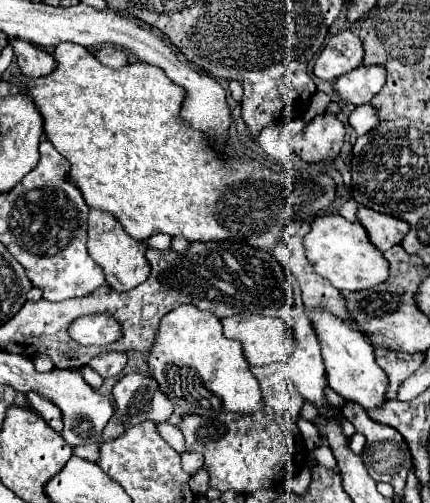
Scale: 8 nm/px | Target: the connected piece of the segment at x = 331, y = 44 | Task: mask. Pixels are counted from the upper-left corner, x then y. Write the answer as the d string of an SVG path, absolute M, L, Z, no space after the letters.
M343 30L329 38L327 46L319 54L313 74L321 80L337 80L339 76L351 72L363 62L363 46L355 32Z

